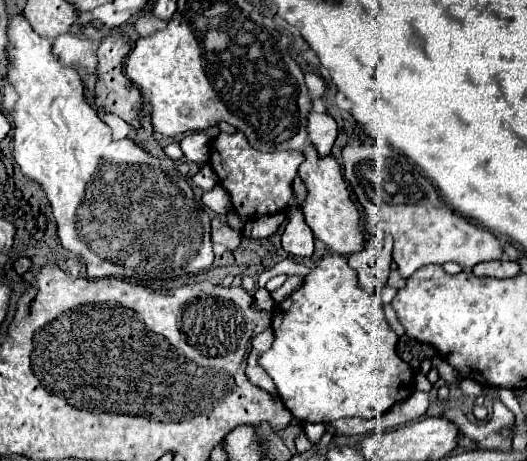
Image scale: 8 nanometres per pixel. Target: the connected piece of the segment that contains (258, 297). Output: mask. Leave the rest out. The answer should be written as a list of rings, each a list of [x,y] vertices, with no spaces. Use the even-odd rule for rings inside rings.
[[[259,288],[259,290],[255,292],[255,306],[261,308],[261,310],[273,311],[274,301],[267,288]]]

